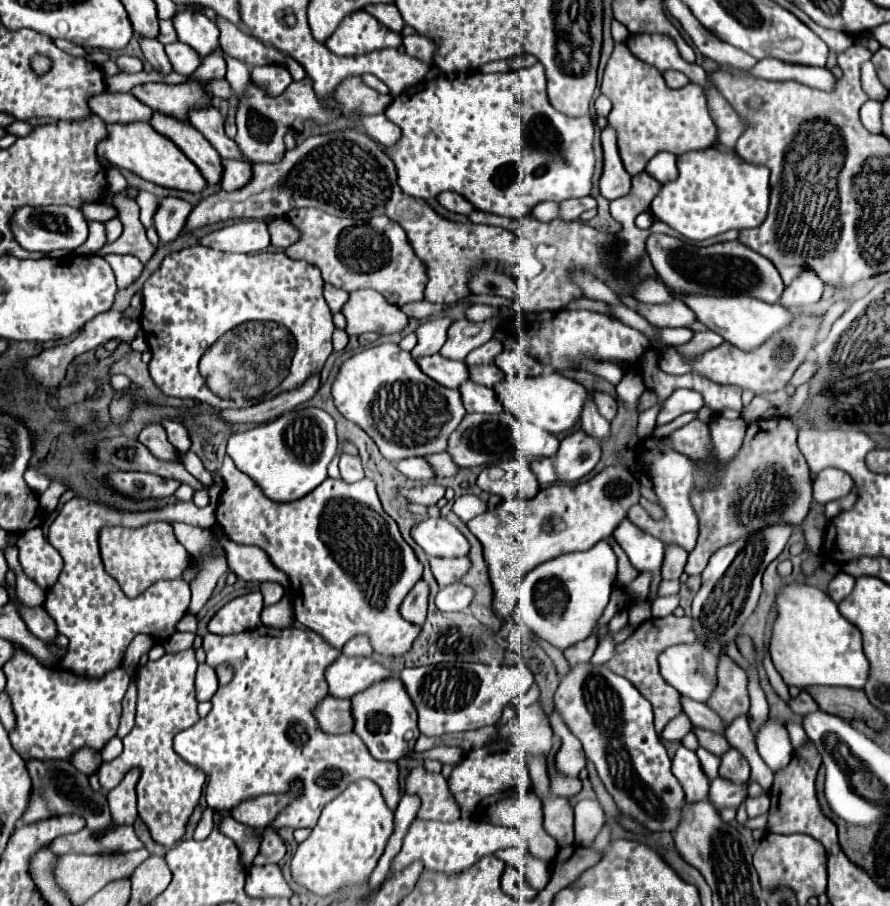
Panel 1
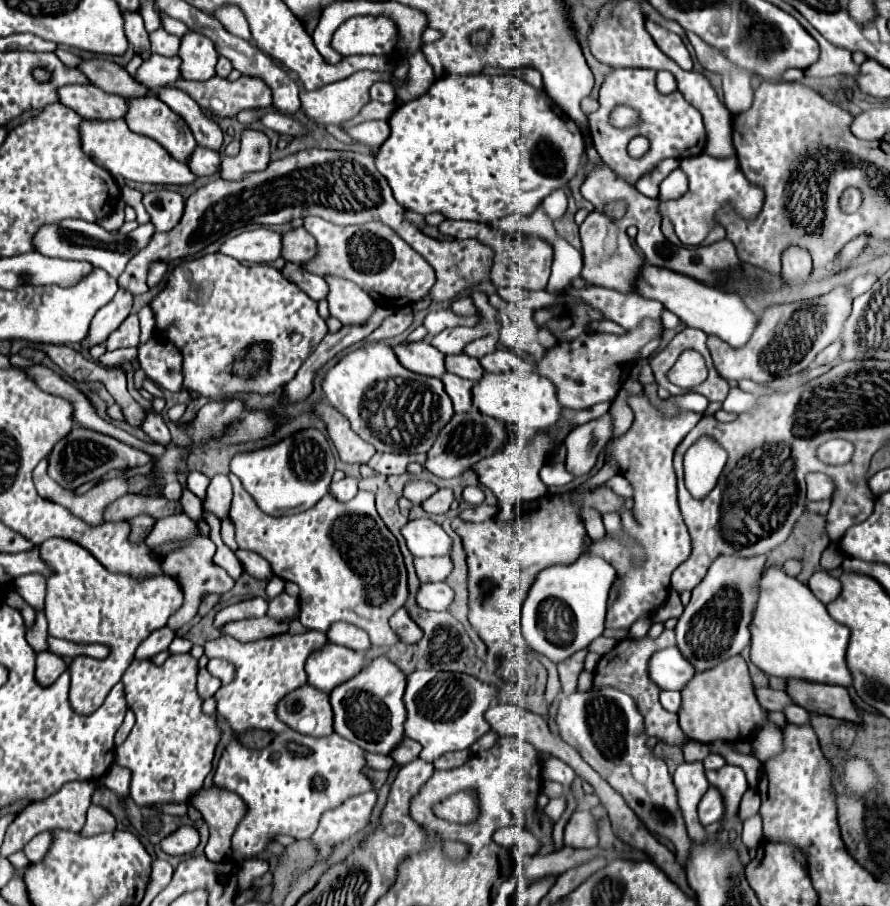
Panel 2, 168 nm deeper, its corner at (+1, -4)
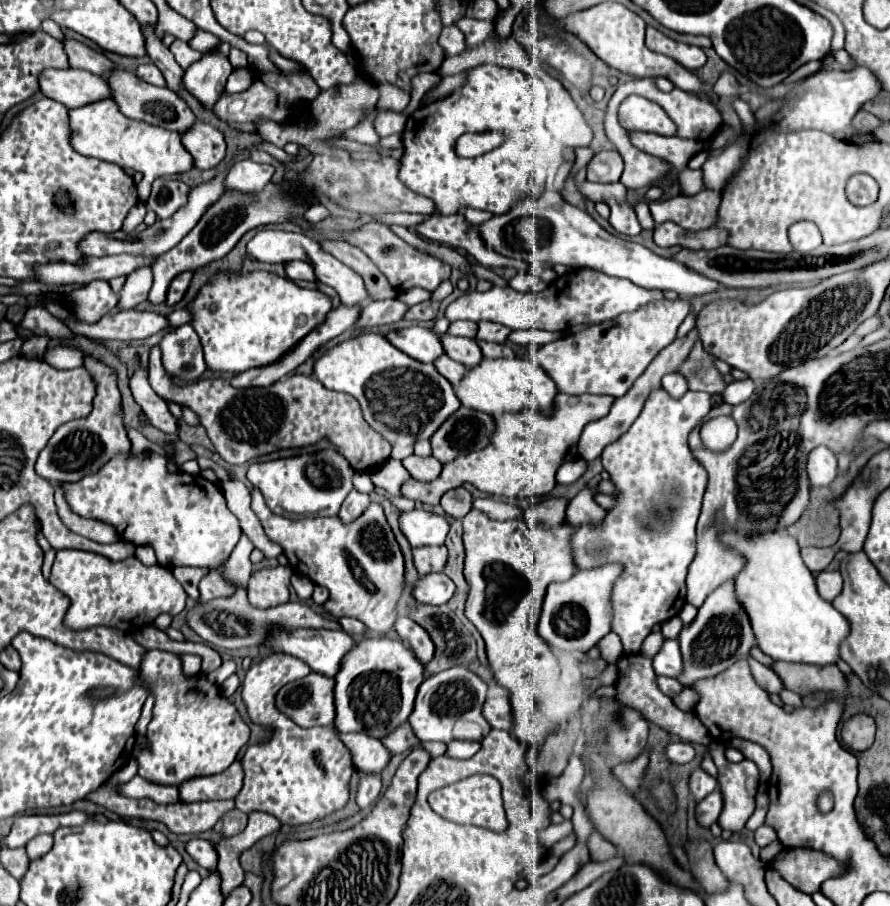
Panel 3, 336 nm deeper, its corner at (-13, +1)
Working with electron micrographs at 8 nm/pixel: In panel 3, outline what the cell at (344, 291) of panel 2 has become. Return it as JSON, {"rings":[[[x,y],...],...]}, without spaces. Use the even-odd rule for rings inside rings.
{"rings":[[[260,230],[250,242],[248,242],[248,254],[252,254],[256,260],[260,262],[290,262],[290,260],[304,260],[314,268],[314,274],[320,282],[328,284],[330,288],[334,288],[340,296],[340,302],[346,306],[354,306],[354,304],[362,304],[368,300],[368,294],[364,290],[364,282],[360,276],[356,276],[356,272],[352,268],[348,268],[346,264],[342,264],[340,260],[336,260],[332,254],[328,254],[318,240],[308,238],[302,232],[284,232],[284,230]]]}

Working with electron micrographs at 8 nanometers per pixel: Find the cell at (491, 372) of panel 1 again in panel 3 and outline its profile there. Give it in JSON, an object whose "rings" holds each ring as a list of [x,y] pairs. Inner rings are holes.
{"rings":[[[440,334],[438,338],[440,338],[440,344],[442,344],[444,352],[452,360],[462,362],[466,368],[472,368],[482,360],[482,352],[480,352],[480,348],[476,346],[474,340],[452,336],[452,334]]]}

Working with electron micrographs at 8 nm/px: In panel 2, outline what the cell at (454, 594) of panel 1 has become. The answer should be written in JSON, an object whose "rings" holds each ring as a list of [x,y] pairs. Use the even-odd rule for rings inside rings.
{"rings":[[[426,583],[418,591],[418,605],[426,611],[446,611],[454,599],[454,591],[446,583]]]}

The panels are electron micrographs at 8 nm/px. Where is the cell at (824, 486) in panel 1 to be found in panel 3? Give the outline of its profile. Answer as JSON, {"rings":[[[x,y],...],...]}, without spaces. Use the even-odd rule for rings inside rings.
{"rings":[[[818,446],[808,454],[806,472],[812,486],[828,486],[834,480],[836,470],[836,454],[830,448]]]}

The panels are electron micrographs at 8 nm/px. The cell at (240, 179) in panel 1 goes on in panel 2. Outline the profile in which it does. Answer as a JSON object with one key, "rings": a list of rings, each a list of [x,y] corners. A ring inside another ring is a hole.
{"rings":[[[196,147],[194,155],[190,157],[188,167],[200,175],[214,175],[220,173],[220,155],[216,151],[206,151],[204,147]]]}

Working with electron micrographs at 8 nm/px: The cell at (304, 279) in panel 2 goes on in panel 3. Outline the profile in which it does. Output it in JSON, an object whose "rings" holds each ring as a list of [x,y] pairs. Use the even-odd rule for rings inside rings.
{"rings":[[[300,260],[286,262],[284,264],[284,272],[292,280],[308,280],[308,282],[314,282],[316,280],[314,270],[312,270],[312,266],[308,262],[300,262]]]}

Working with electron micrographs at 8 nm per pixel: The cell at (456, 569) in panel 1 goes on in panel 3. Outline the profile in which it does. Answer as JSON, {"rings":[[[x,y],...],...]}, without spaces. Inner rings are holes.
{"rings":[[[422,546],[422,548],[412,548],[412,556],[418,574],[424,576],[430,572],[442,572],[444,562],[448,560],[448,550],[446,546]]]}

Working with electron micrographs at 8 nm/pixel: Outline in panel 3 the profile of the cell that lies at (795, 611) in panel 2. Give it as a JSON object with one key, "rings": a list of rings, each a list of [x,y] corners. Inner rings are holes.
{"rings":[[[724,526],[718,540],[744,556],[746,564],[736,576],[736,600],[750,618],[758,648],[772,660],[804,664],[836,664],[838,646],[850,632],[846,618],[834,606],[820,598],[812,572],[800,556],[796,538],[786,532],[740,536]]]}

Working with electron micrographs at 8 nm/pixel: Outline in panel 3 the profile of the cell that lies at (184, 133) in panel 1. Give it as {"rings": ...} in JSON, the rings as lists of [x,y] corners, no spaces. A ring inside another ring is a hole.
{"rings":[[[114,68],[110,72],[110,76],[106,78],[106,82],[108,82],[110,90],[112,90],[112,100],[116,102],[120,112],[124,116],[128,116],[128,118],[144,120],[144,122],[148,122],[152,126],[162,126],[162,128],[174,130],[174,132],[182,132],[182,130],[186,130],[188,126],[192,126],[196,122],[196,116],[186,106],[186,102],[176,96],[176,92],[168,90],[166,86],[158,88],[158,86],[140,82],[140,78],[136,78],[136,74],[126,70],[126,68]]]}

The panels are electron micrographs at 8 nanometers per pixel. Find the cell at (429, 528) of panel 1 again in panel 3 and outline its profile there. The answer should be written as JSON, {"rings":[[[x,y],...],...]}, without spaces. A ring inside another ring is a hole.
{"rings":[[[422,508],[400,512],[398,526],[402,534],[408,538],[410,546],[434,546],[444,544],[448,534],[448,522],[446,518],[432,514]]]}

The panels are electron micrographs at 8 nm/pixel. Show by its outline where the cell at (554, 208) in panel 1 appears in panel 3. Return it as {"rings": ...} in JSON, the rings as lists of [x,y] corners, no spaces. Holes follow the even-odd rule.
{"rings":[[[580,147],[575,150],[576,160],[570,172],[570,178],[574,178],[578,171],[585,167],[592,159],[594,153],[590,147]]]}

